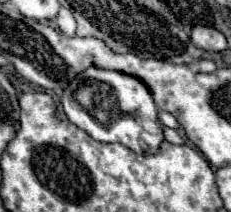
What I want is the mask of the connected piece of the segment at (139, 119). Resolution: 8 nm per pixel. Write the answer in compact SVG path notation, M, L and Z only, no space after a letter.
M88 67L66 85L60 103L66 117L100 143L120 143L134 153L156 153L164 139L154 99L138 77Z

